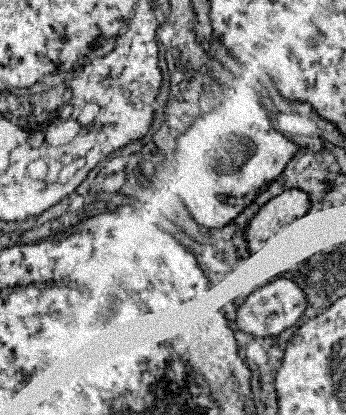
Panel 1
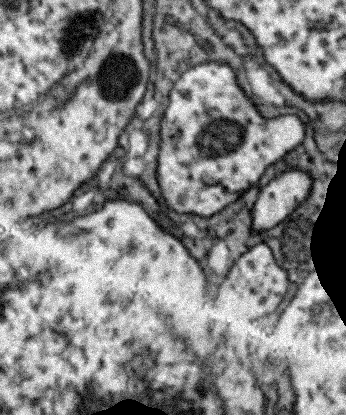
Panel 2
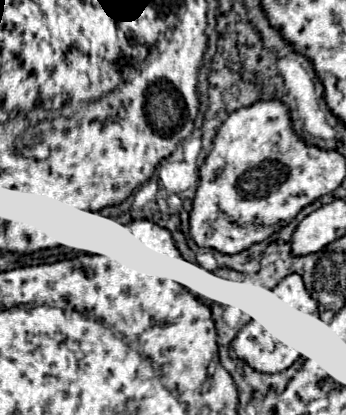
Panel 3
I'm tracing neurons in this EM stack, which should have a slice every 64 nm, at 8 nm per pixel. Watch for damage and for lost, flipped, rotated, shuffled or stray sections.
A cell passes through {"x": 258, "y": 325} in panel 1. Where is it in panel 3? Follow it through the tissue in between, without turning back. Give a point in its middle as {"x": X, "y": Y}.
{"x": 269, "y": 344}

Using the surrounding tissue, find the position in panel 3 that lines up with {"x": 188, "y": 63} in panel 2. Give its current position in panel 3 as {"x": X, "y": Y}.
{"x": 234, "y": 110}

